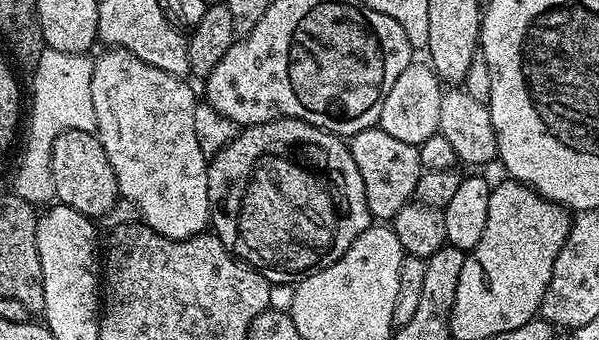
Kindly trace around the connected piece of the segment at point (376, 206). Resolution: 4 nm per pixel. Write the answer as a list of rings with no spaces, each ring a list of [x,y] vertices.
[[[378,126],[357,133],[347,145],[363,178],[370,217],[379,222],[392,221],[412,199],[415,184],[423,172],[418,147],[397,140]]]

